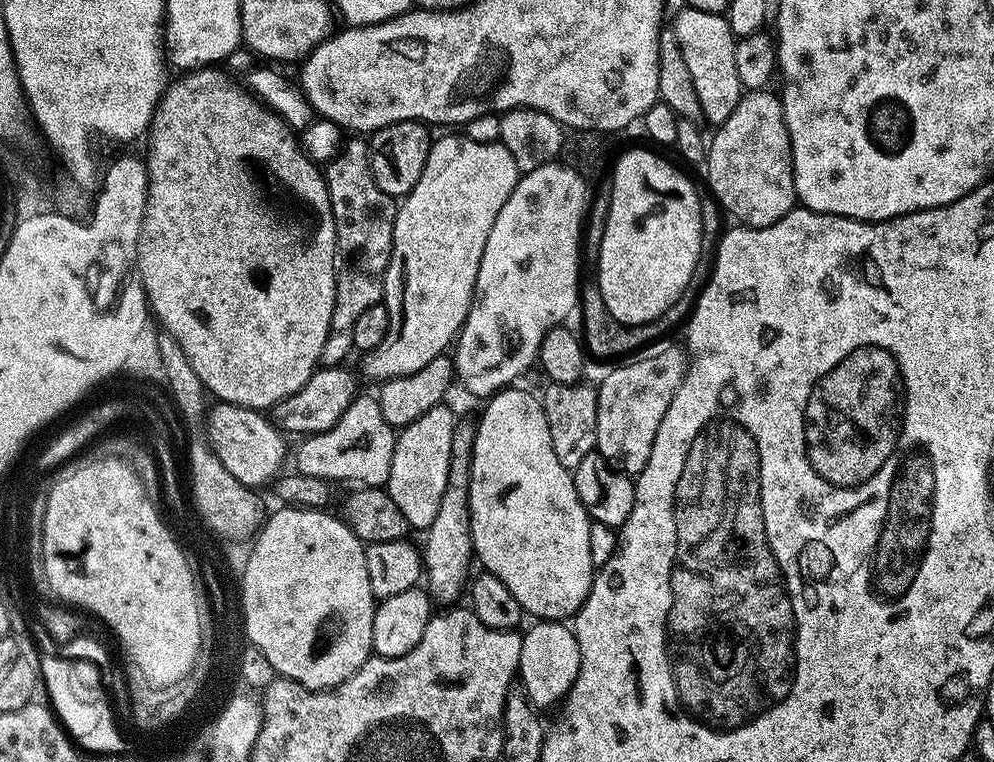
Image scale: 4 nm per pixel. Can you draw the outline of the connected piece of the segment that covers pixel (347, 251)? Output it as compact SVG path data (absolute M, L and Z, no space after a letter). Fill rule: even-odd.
M352 138L343 145L342 151L327 161L323 169L324 180L328 184L330 194L330 206L334 214L334 226L336 227L336 259L343 262L339 265L336 274L336 301L334 302L334 314L332 315L332 328L328 331L326 346L322 346L320 364L326 368L335 368L345 363L348 355L353 355L352 339L354 338L354 326L358 318L370 306L381 303L384 299L384 271L388 269L388 263L392 257L392 235L394 234L394 218L398 207L397 201L387 196L374 182L372 167L368 165L368 146L363 139Z

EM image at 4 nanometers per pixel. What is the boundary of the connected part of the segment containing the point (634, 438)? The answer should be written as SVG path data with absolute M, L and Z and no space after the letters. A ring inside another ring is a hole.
M660 352L657 356L641 355L616 368L598 384L598 426L596 452L625 476L637 477L650 458L654 434L666 418L666 410L678 390L686 371L686 356L680 352ZM632 363L633 364L628 364Z

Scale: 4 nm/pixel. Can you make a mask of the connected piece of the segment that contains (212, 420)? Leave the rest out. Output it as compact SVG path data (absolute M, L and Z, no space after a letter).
M216 402L207 413L206 443L238 482L255 489L260 480L275 479L282 472L280 463L284 460L284 440L275 427L279 428L257 409Z

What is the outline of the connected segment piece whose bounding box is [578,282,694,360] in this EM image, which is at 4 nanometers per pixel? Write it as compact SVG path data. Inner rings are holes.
M595 282L585 283L578 301L578 317L580 316L581 322L584 323L584 332L582 331L583 347L591 355L593 352L600 360L612 360L615 356L624 356L620 358L631 357L633 354L644 350L639 350L639 348L644 348L647 344L654 343L659 336L666 335L671 328L678 327L680 323L681 327L689 319L693 307L679 297L678 302L674 302L674 306L670 306L670 310L666 310L658 319L652 320L648 324L623 324L615 320L606 310L606 306L602 302L600 285Z

